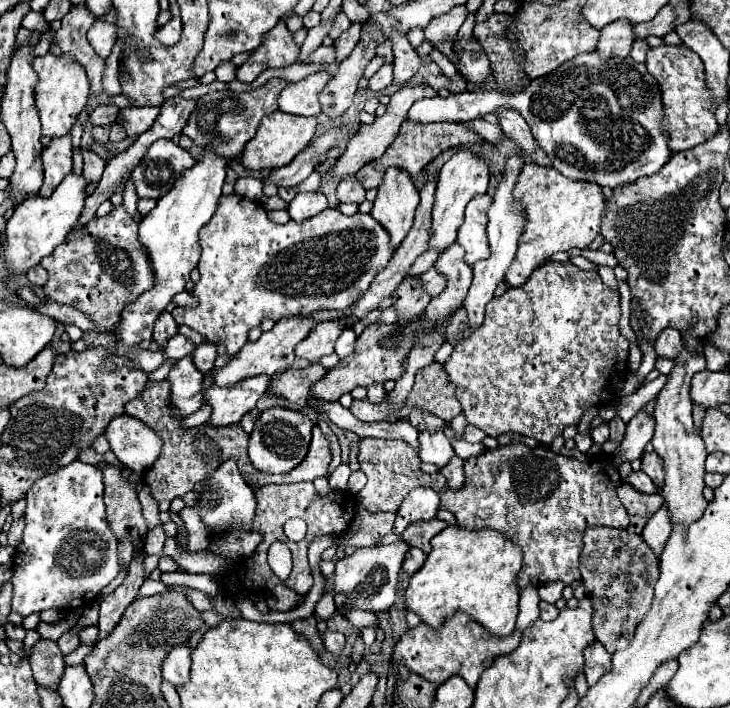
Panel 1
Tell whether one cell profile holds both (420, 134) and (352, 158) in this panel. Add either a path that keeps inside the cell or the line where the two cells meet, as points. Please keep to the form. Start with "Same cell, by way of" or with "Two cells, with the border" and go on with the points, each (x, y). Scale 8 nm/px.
Two cells, with the border (355, 176), (359, 169), (362, 169), (367, 163), (383, 156), (387, 147), (391, 145), (399, 134), (401, 125), (406, 120)

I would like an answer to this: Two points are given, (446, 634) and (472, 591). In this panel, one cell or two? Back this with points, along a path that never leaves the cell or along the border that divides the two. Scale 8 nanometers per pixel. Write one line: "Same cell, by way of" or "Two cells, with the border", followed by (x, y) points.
Two cells, with the border (422, 622), (438, 629), (446, 621), (446, 618), (453, 615), (453, 613), (465, 612), (492, 635)

